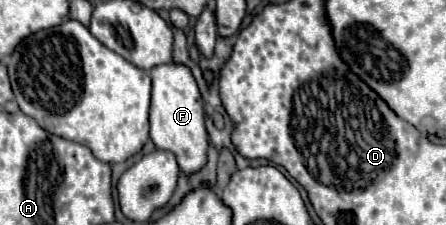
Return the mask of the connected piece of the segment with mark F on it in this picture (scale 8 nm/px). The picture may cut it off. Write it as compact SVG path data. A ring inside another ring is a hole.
M165 63L151 69L153 91L151 91L151 139L157 149L165 149L177 155L179 167L185 173L199 171L207 161L207 129L203 119L203 99L191 69L183 63Z

